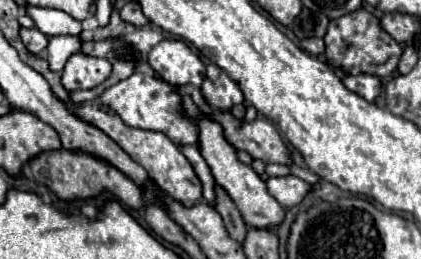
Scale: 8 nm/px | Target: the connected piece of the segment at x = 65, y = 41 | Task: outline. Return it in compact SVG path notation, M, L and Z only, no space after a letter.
M53 36L47 50L45 50L45 58L49 62L49 68L53 68L53 72L61 72L65 62L79 52L81 40L77 36Z

